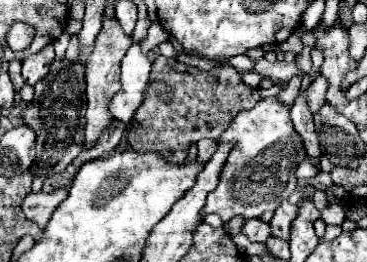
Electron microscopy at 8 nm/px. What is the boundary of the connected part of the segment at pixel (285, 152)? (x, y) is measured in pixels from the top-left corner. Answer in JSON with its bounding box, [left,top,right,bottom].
[204,96,306,222]

